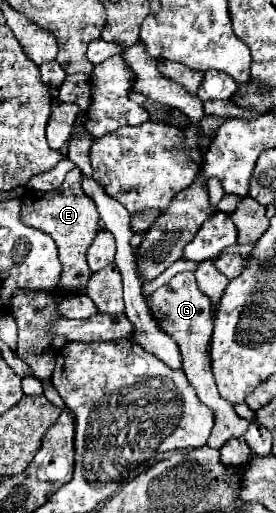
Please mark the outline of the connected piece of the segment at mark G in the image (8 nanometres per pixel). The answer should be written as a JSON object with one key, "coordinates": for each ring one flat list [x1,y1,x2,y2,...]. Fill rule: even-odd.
{"coordinates":[[180,272,180,274,176,274,164,286,160,286,152,294,148,294,146,300,148,300,150,314,152,316,160,316,160,324,164,324,162,332,172,336,176,340,176,344,180,346,182,360,184,360,184,372,186,372,188,382,196,388,196,396,200,398,202,404,206,404,208,408,212,408,212,412,216,412,216,424,214,424,212,434,208,438,208,446,218,450,232,436,244,436,244,432,246,432,250,422,240,418,234,412,234,408,232,408,232,404,228,400,220,398,220,394,216,390,216,384,214,384,212,366,210,366,210,360,208,360,208,342,212,340,210,300,198,290,194,272]]}

